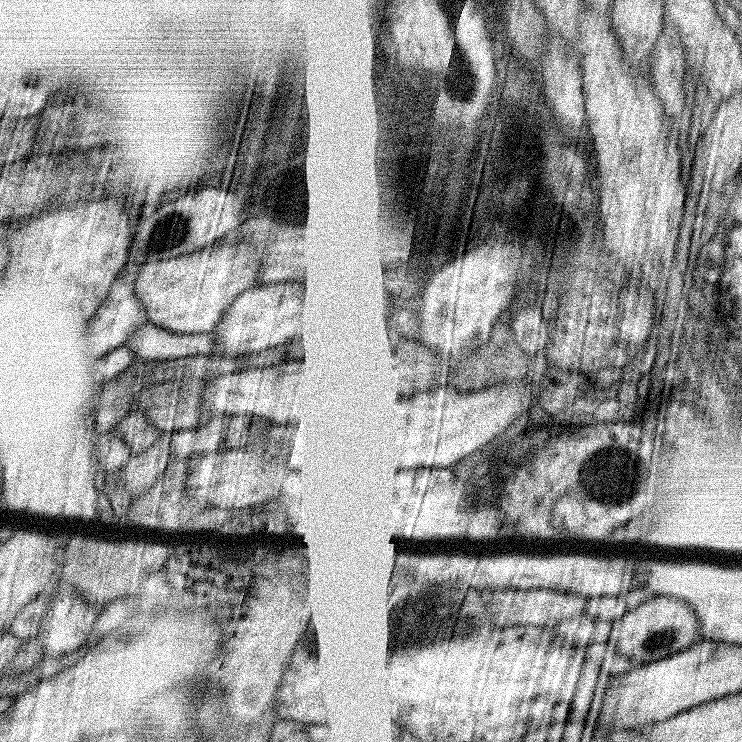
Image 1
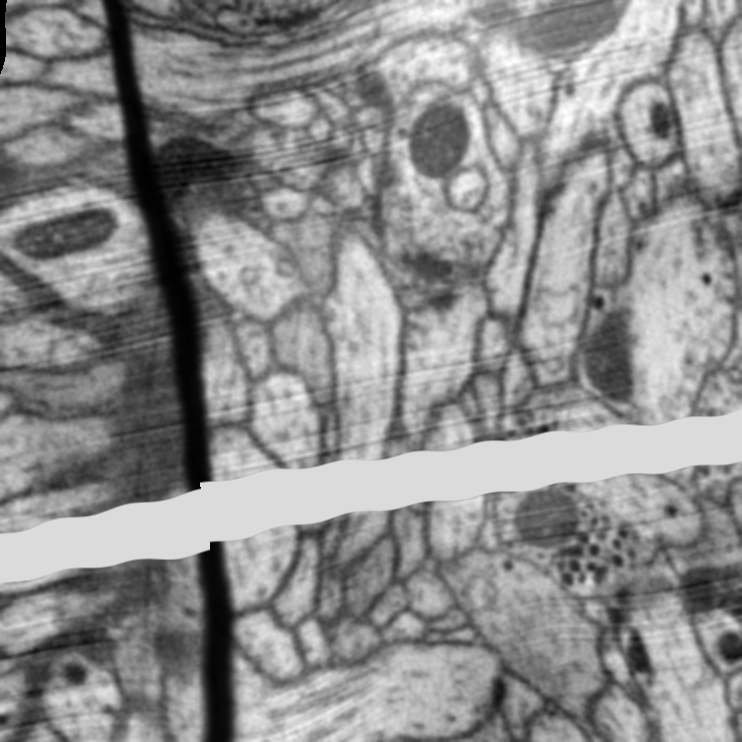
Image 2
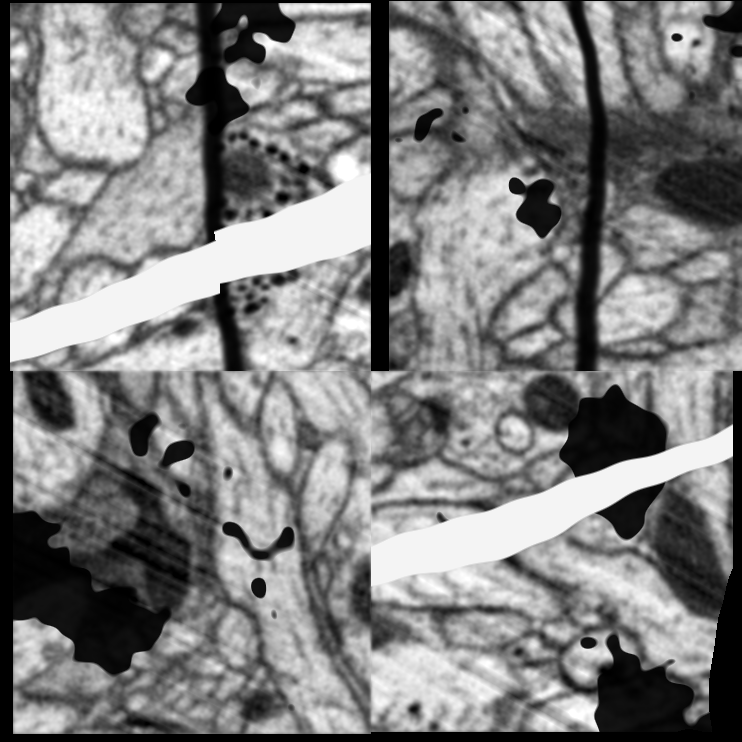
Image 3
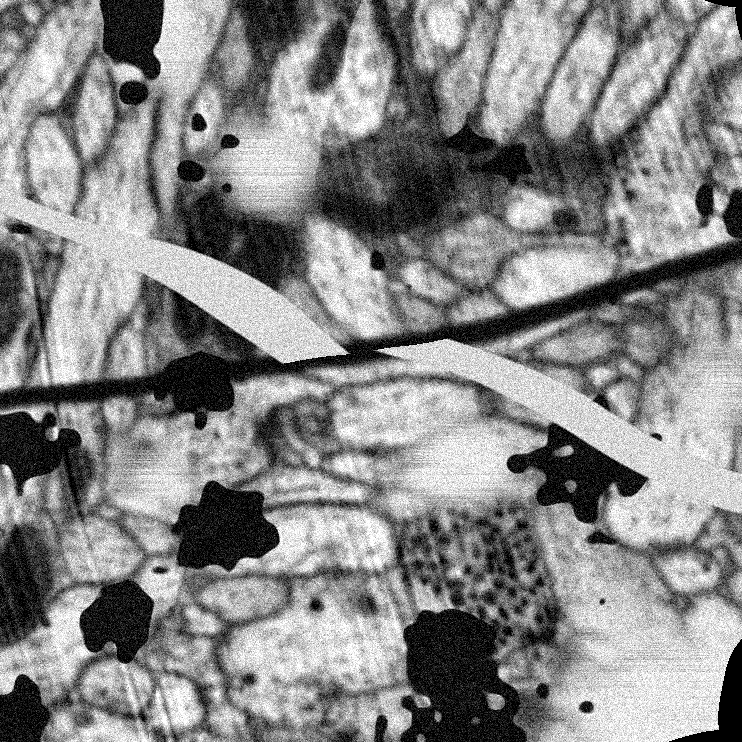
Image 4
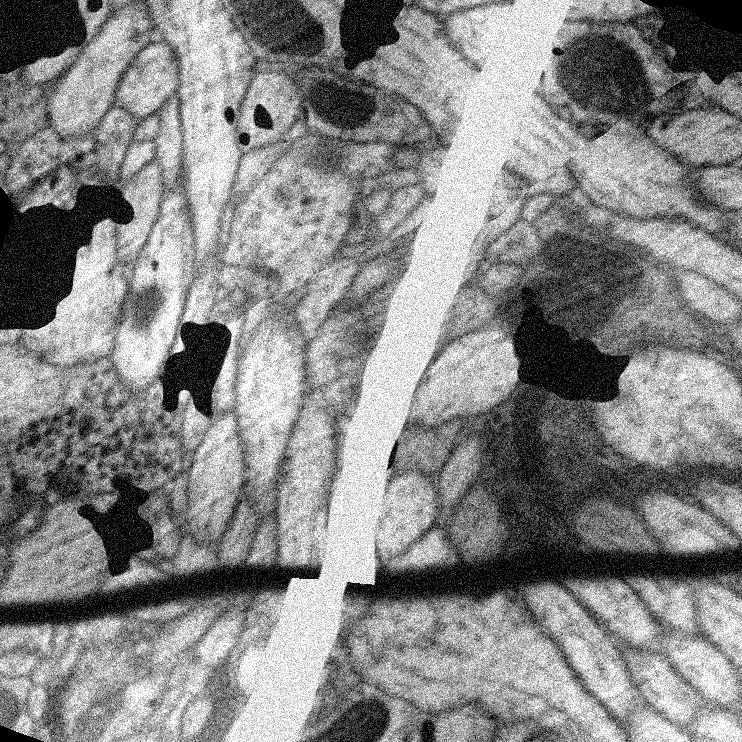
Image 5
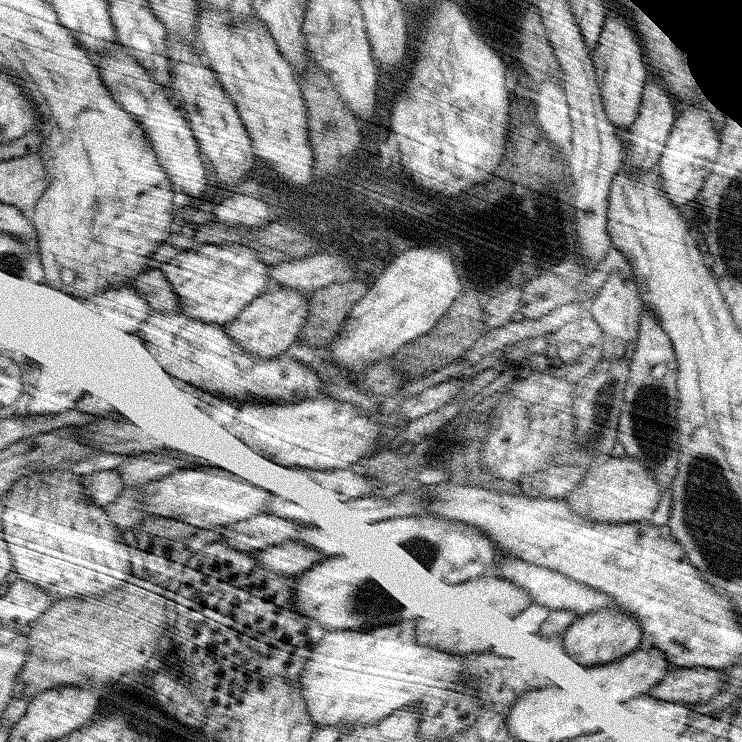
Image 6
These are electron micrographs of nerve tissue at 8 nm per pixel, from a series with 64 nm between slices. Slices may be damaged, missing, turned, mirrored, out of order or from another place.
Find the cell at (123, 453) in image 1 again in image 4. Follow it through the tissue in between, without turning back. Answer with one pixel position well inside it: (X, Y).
(624, 397)

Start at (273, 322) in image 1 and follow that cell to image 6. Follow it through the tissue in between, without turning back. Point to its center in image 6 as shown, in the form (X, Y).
(269, 326)

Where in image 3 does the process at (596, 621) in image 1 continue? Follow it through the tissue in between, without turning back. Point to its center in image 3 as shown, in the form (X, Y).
(530, 650)

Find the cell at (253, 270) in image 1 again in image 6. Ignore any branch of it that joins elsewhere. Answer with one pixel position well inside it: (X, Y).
(214, 282)

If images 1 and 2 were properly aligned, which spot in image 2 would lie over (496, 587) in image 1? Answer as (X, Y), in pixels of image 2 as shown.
(590, 272)

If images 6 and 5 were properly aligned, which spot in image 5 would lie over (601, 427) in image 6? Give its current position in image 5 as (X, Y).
(313, 151)

